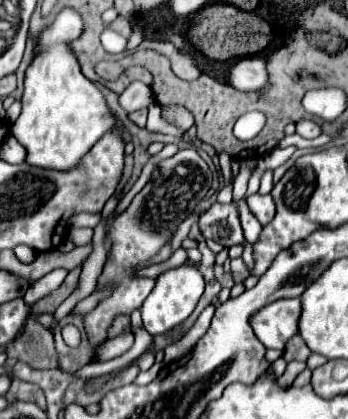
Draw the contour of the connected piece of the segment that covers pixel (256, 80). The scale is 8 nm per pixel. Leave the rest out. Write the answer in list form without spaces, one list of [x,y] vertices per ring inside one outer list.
[[[247,57],[237,61],[227,75],[227,83],[237,91],[259,91],[267,83],[265,59]]]

